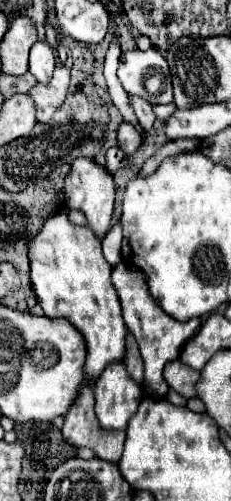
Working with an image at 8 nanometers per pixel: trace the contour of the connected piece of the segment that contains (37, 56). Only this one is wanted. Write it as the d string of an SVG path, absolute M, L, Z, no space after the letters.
M38 41L30 49L30 73L36 77L38 83L46 85L54 73L54 65L56 65L56 59L54 59L52 47L48 47L48 43Z

